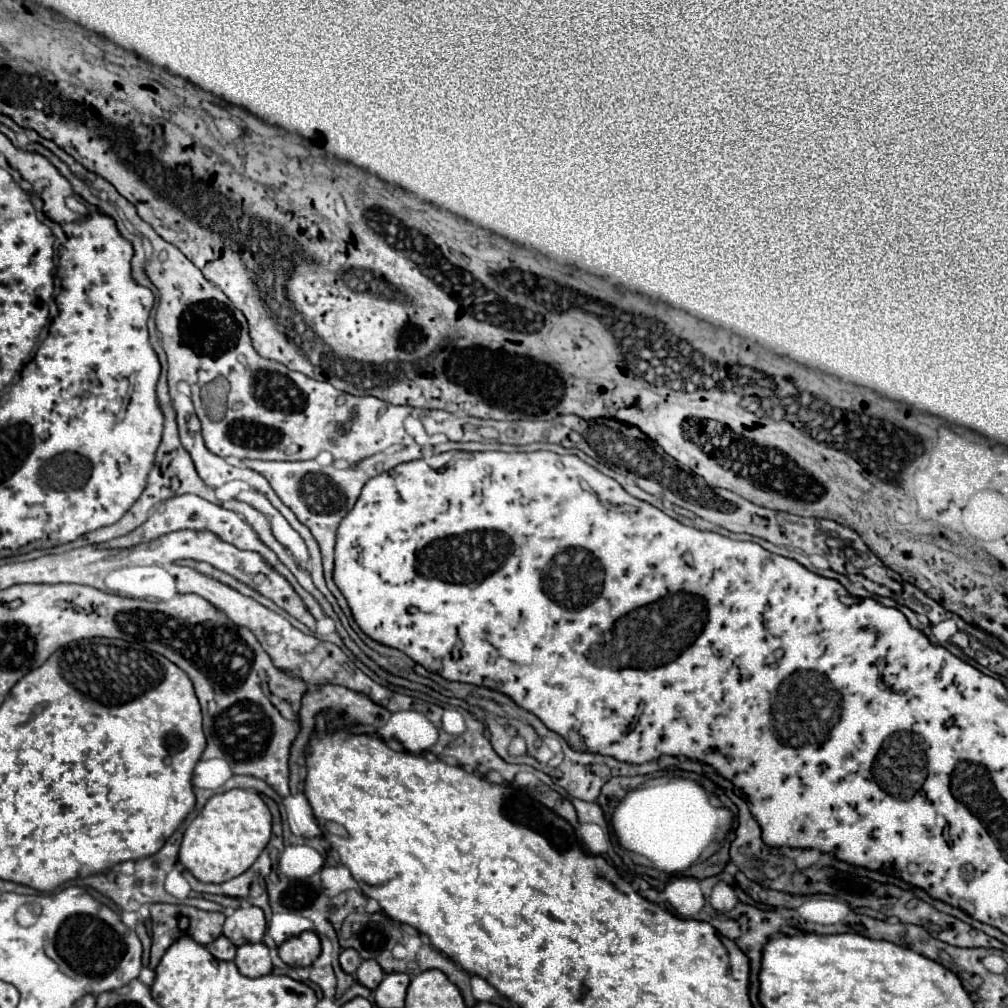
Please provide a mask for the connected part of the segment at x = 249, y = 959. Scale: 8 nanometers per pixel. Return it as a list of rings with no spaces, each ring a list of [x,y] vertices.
[[[263,942],[257,944],[243,944],[237,948],[235,964],[239,972],[247,978],[259,978],[271,972],[271,956],[269,948]]]

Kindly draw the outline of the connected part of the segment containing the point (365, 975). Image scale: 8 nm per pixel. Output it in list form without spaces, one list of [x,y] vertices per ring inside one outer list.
[[[363,960],[361,966],[357,968],[355,976],[357,976],[359,984],[363,984],[369,990],[375,990],[383,980],[383,970],[379,968],[379,964],[375,960]]]

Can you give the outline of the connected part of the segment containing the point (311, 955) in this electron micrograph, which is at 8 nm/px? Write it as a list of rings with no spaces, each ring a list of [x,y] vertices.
[[[313,930],[293,936],[291,940],[285,940],[279,946],[279,958],[293,968],[311,966],[319,954],[321,954],[321,944],[319,944],[319,936]]]

